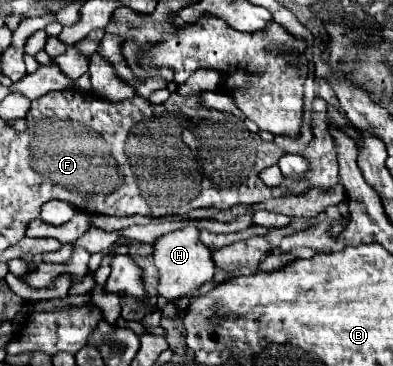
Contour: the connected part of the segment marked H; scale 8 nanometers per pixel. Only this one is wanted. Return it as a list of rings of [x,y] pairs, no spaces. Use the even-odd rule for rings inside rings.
[[[186,226],[182,230],[170,232],[160,236],[154,242],[154,264],[160,272],[160,284],[158,284],[158,294],[164,296],[166,300],[178,300],[182,296],[188,296],[202,284],[214,278],[216,264],[212,260],[212,252],[208,246],[200,242],[200,232],[194,226]]]

